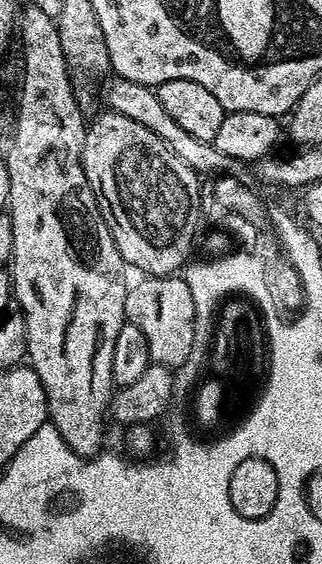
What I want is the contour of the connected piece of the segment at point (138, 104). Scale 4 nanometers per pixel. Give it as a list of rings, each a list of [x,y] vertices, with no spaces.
[[[119,78],[113,81],[104,92],[104,100],[108,103],[105,105],[111,111],[126,114],[126,118],[134,118],[134,122],[142,122],[146,130],[154,130],[154,134],[158,134],[158,138],[162,138],[162,142],[166,142],[166,146],[170,146],[170,150],[174,150],[174,154],[178,154],[178,158],[182,158],[182,162],[186,162],[186,166],[190,166],[197,174],[205,174],[204,172],[210,171],[211,168],[232,170],[237,167],[237,160],[222,154],[222,150],[218,150],[209,141],[194,138],[194,134],[186,134],[186,130],[182,130],[182,126],[178,126],[178,122],[174,122],[174,118],[166,114],[166,106],[162,106],[162,102],[149,85]]]

